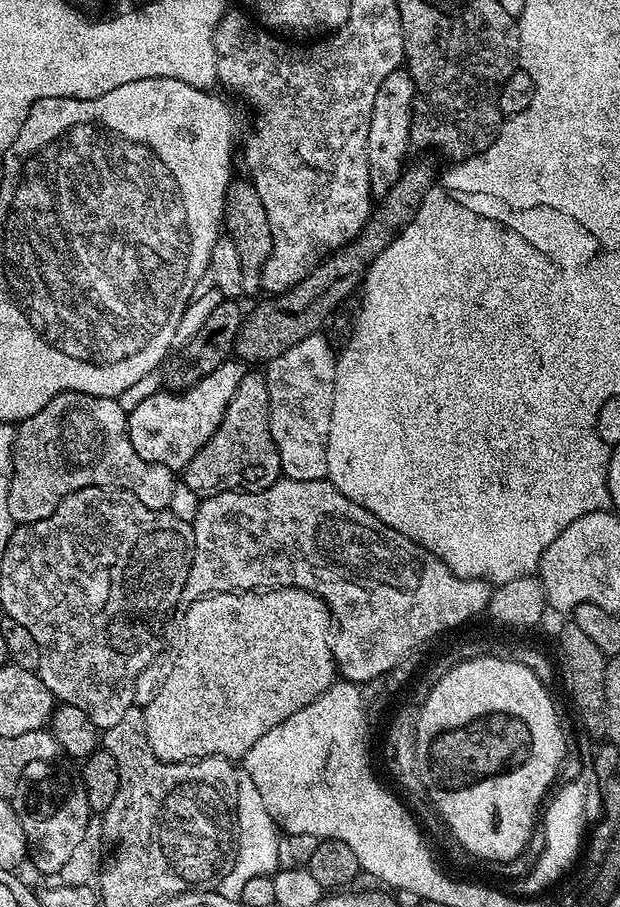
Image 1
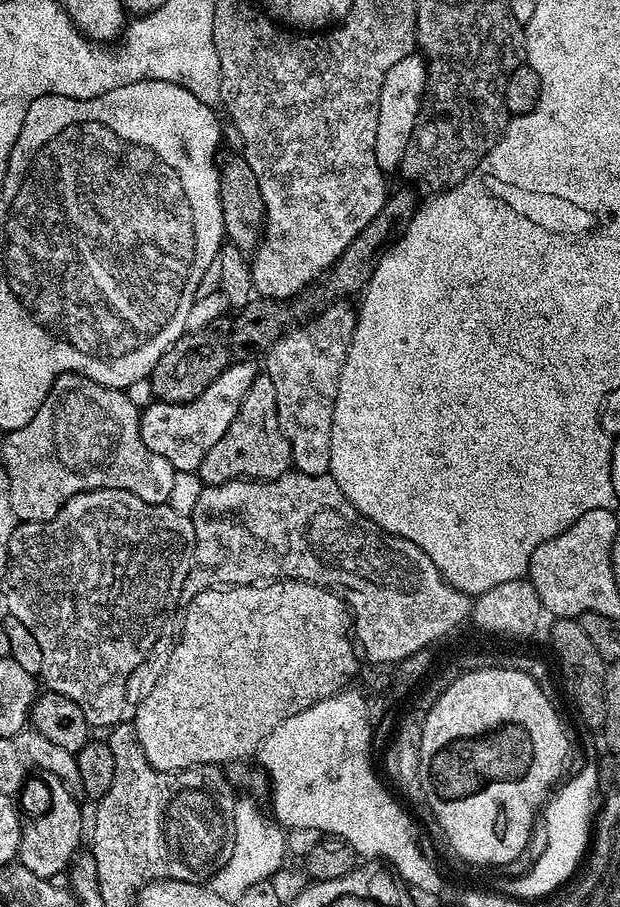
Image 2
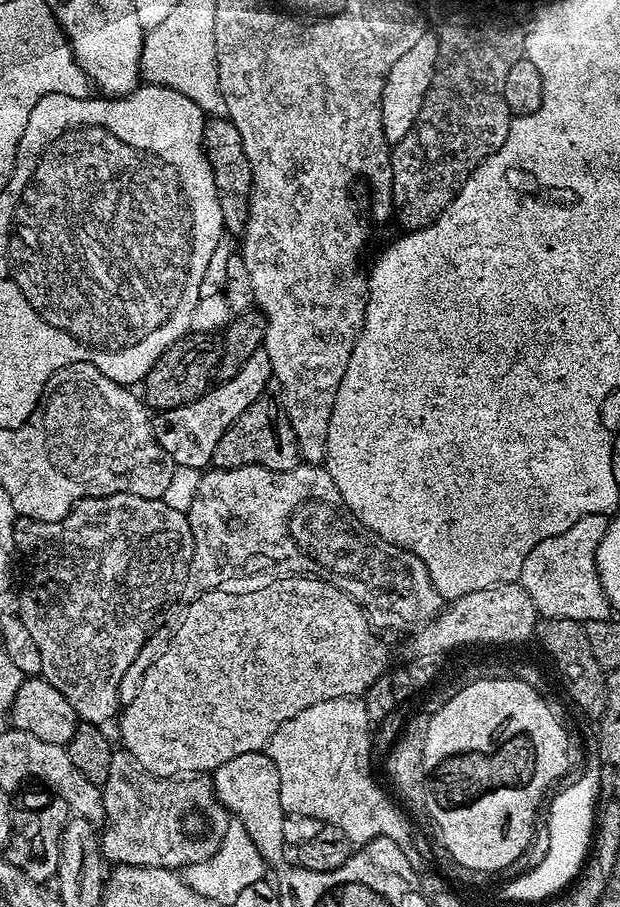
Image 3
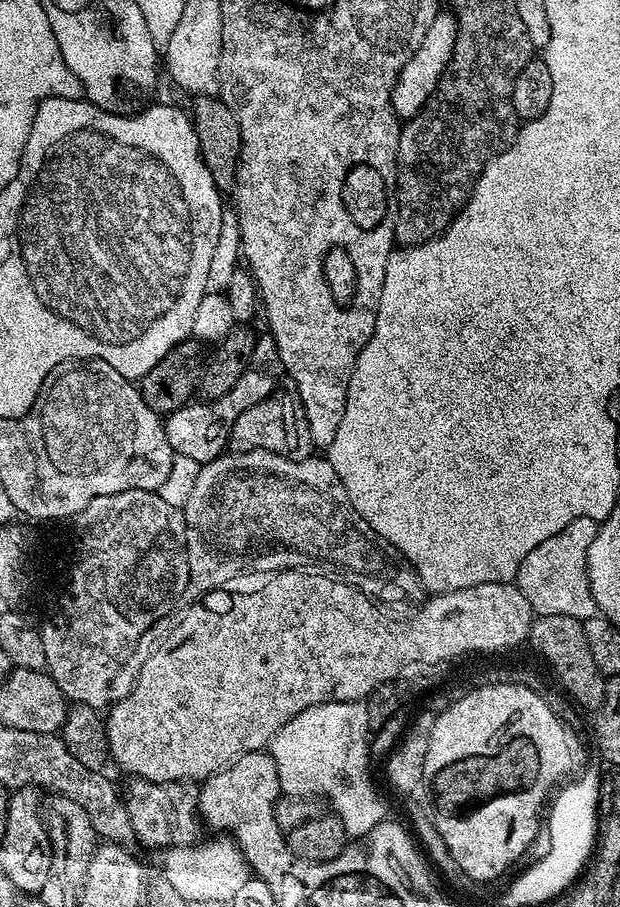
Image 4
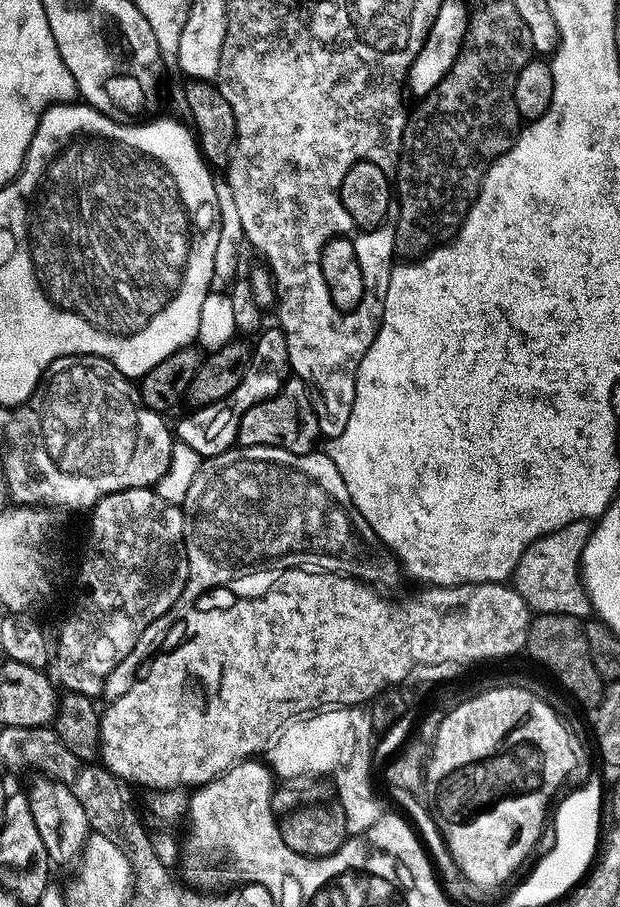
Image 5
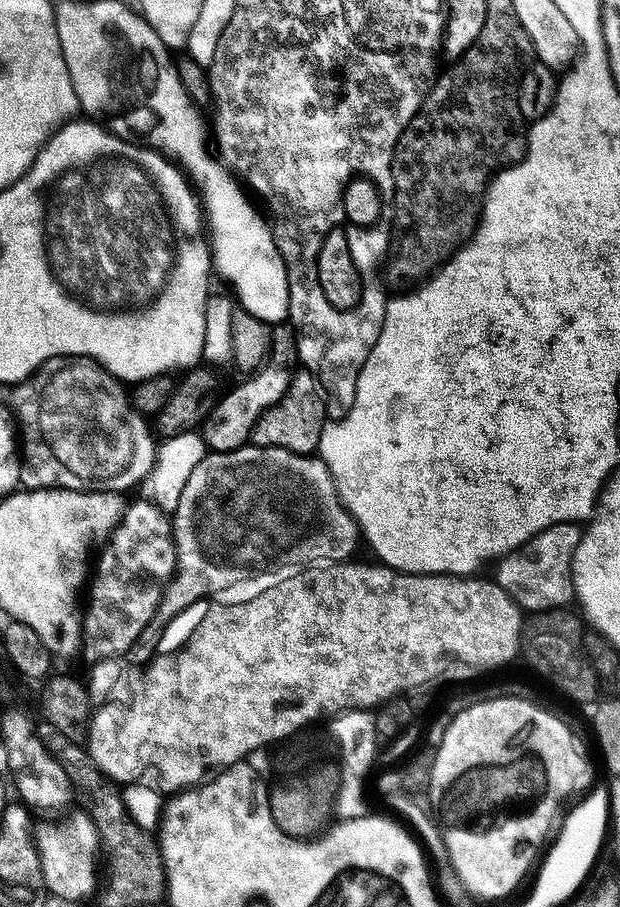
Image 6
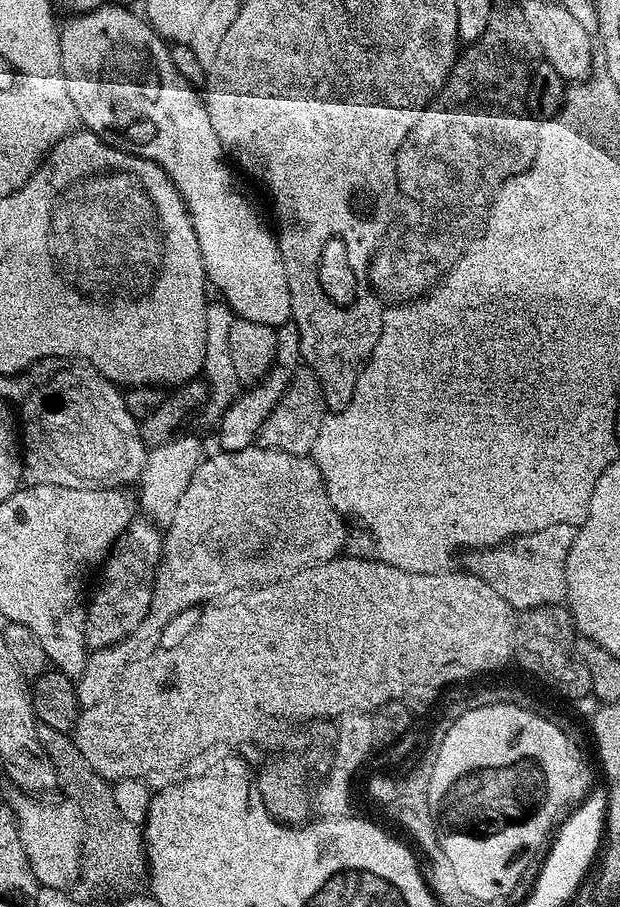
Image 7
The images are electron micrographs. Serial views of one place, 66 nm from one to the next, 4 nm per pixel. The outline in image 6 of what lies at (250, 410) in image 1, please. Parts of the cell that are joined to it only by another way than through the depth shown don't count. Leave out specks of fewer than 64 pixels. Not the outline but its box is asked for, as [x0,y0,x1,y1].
[250,370,326,456]

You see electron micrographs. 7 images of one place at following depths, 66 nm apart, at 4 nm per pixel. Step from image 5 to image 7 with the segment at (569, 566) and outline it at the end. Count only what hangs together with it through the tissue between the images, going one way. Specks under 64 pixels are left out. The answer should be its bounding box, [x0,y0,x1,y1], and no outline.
[467,524,576,610]

